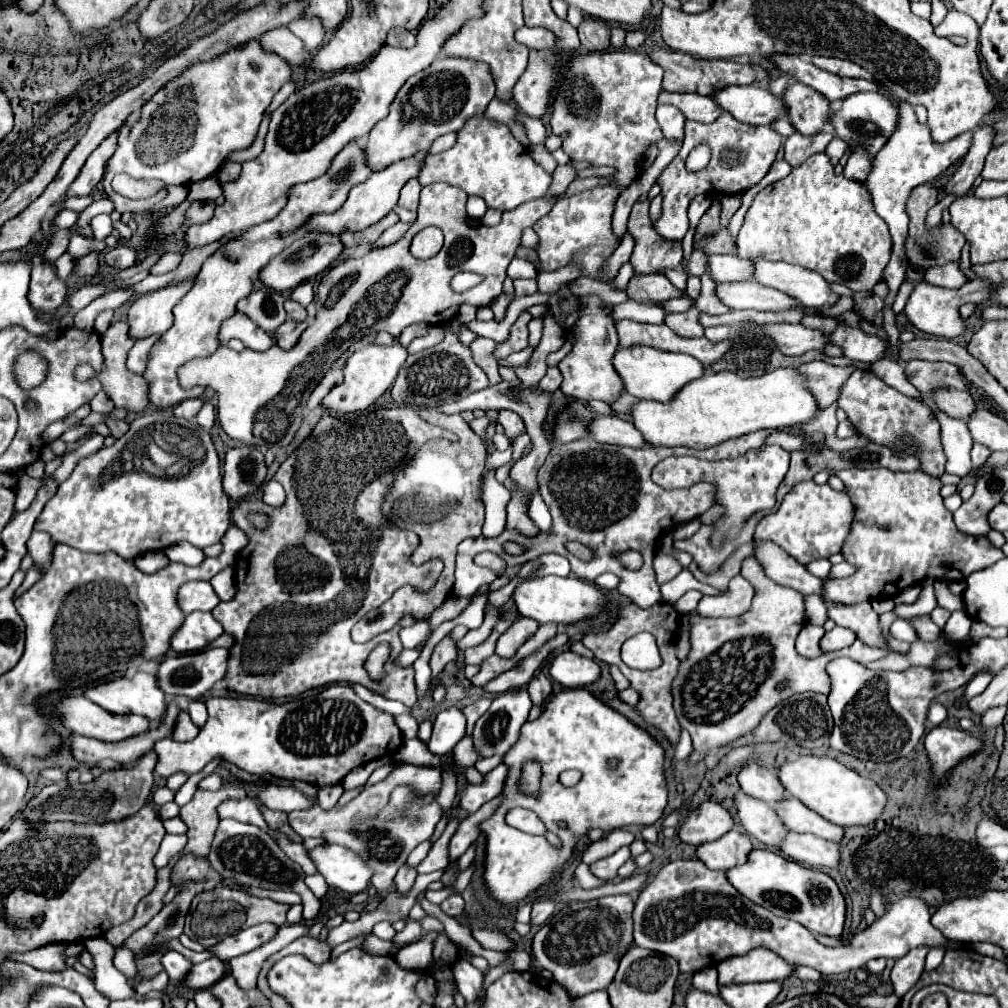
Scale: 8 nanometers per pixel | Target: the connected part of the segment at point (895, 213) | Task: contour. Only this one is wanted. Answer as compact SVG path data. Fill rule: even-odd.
M899 103L899 127L895 135L891 135L887 145L875 155L871 171L865 179L873 203L877 203L877 215L885 219L893 237L893 255L889 265L885 267L885 281L889 283L889 294L884 298L885 307L893 304L897 289L905 281L905 269L909 265L905 257L905 239L909 231L909 217L905 205L912 189L922 183L933 181L953 163L961 161L967 155L971 143L973 143L973 131L967 131L947 143L935 143L929 133L929 127L917 121L913 107L909 103Z

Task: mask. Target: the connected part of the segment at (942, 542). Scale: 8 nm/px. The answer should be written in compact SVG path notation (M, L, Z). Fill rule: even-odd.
M845 469L835 473L855 507L851 531L845 539L841 555L847 563L851 563L857 571L845 579L833 579L823 583L823 595L827 601L839 605L853 605L861 601L873 601L877 597L895 597L903 589L911 585L919 585L923 579L935 581L963 581L973 571L989 567L991 563L1003 559L1003 551L993 547L987 537L971 537L961 533L955 523L953 515L943 505L941 497L941 481L939 477L927 475L923 471L913 473L895 473L889 469Z

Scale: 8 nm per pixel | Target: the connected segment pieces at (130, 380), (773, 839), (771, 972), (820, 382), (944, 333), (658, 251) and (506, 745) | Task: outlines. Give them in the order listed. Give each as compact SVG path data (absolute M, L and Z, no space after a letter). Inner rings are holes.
M117 321L113 323L107 333L101 335L101 353L103 353L103 369L99 373L99 381L103 383L103 391L107 397L113 401L115 409L125 409L125 411L145 411L147 409L147 381L141 375L131 373L125 367L127 353L133 347L135 341L127 339L127 321Z
M743 791L737 793L735 801L743 829L761 843L777 849L779 843L787 837L789 829L783 825L779 815L775 815L775 809L769 803L745 795Z
M757 947L743 957L725 959L717 967L721 985L759 983L759 981L785 981L795 973L795 967L777 953Z
M811 361L811 363L803 363L799 371L807 375L807 387L815 391L819 399L819 409L825 409L837 401L841 385L855 371L855 367L837 367L825 361Z
M975 279L971 283L965 283L959 289L945 289L945 287L937 287L931 283L919 283L907 301L905 313L919 331L925 331L935 337L953 339L953 337L963 335L967 329L967 321L959 315L959 307L963 303L983 303L985 305L991 299L991 293L993 293L993 283L989 283L987 279Z
M637 201L631 209L627 233L635 239L631 265L637 275L659 273L661 269L675 269L681 259L681 243L663 239L649 218L649 201Z
M511 691L511 693L503 693L503 695L493 699L491 707L477 719L473 735L471 735L479 759L487 759L493 755L503 757L515 745L515 741L519 739L519 729L527 721L531 705L533 703L529 699L527 691Z

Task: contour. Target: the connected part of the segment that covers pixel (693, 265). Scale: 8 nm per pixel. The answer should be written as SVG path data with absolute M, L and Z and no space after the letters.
M694 249L683 269L688 275L701 276L707 271L708 257L699 249Z

